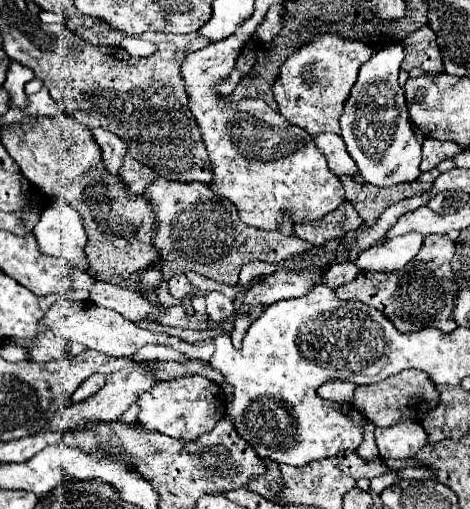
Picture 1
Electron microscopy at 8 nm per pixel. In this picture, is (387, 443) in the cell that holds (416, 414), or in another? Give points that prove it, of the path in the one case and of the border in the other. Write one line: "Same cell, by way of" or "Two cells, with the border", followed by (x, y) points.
Two cells, with the border (377, 427), (392, 427), (393, 425), (404, 423), (407, 421), (422, 423)

